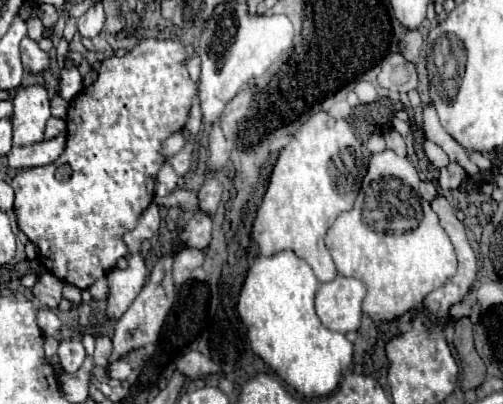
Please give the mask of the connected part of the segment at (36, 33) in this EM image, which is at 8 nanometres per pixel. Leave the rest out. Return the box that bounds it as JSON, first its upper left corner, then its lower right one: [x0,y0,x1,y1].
[26,16,44,42]

